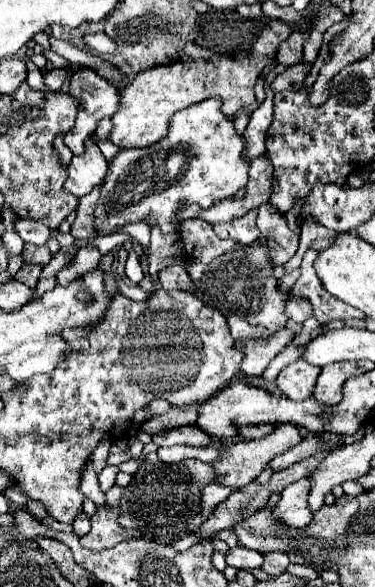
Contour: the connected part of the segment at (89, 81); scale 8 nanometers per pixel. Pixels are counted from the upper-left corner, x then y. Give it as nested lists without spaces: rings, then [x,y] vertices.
[[[75,70],[69,78],[69,94],[79,100],[81,108],[73,130],[65,134],[65,144],[73,154],[83,154],[83,142],[95,134],[97,122],[119,110],[121,92],[93,70]]]

